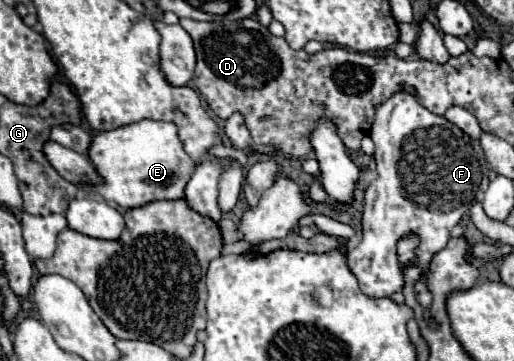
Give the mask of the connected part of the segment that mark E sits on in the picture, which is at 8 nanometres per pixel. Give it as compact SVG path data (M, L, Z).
M142 120L116 130L98 132L90 146L90 160L104 178L104 184L88 186L88 190L124 208L144 206L154 200L182 198L184 186L196 170L196 162L184 152L178 126L156 120Z

